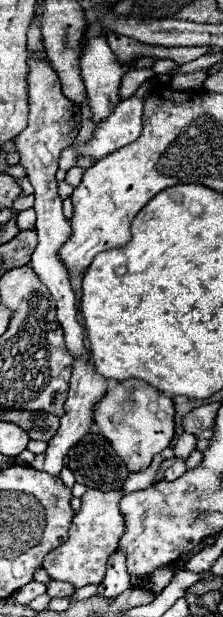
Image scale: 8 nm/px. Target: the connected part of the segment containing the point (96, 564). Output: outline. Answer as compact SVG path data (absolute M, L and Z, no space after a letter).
M96 488L86 490L82 496L82 506L80 512L74 516L70 524L70 538L56 550L52 550L44 558L44 570L50 574L52 580L62 580L70 582L74 588L82 588L88 584L98 584L104 578L106 564L110 554L116 552L120 536L126 532L126 522L124 514L120 512L120 498L122 490L110 490L110 492L100 492Z

